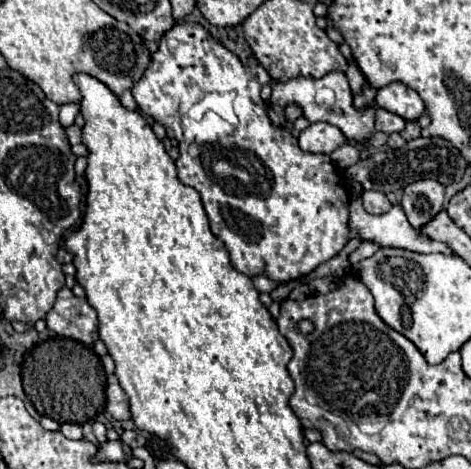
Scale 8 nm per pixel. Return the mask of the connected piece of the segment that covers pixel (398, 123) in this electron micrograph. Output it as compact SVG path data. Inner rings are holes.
M375 108L375 130L391 134L391 132L401 132L405 126L405 120L399 118L397 114L391 114L383 108Z

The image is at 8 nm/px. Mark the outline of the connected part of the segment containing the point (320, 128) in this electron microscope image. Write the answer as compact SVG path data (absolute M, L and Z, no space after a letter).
M315 122L309 128L305 128L299 136L299 146L307 152L319 152L319 154L331 154L335 148L343 146L347 138L343 132L329 124L329 122Z

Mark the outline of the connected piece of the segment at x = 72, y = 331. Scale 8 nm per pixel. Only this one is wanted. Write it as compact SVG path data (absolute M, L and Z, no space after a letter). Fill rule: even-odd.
M69 288L59 290L53 308L47 314L47 326L59 336L73 338L93 346L97 338L97 314L83 298L75 298Z

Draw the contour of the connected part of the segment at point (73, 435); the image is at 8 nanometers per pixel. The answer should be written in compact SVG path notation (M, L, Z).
M61 424L59 426L59 432L71 440L79 440L83 438L83 432L81 432L81 426L79 424Z

